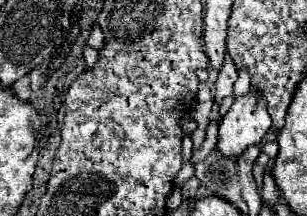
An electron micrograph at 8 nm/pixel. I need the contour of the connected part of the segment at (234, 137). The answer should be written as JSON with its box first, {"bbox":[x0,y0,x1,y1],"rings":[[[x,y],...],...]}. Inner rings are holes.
{"bbox":[215,91,271,161],"rings":[[[251,91],[247,97],[235,97],[233,107],[219,125],[215,151],[225,159],[235,161],[249,145],[259,145],[269,127],[271,117],[257,91]]]}

